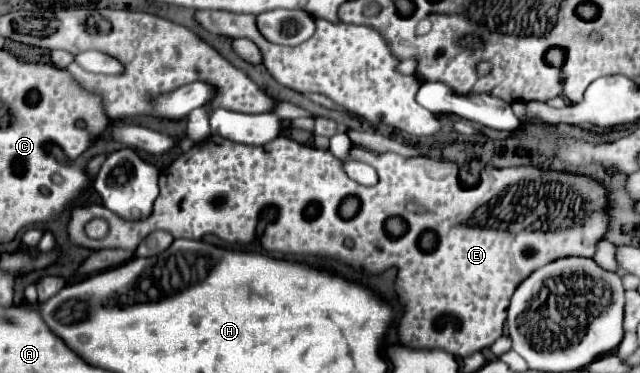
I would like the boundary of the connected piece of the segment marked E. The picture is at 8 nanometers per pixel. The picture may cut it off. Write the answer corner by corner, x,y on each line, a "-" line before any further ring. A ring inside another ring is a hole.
211,135
209,139
193,145
187,153
183,153
181,157
177,157
167,171
161,173
161,193
155,201
155,207
153,207
153,213
143,219
143,221
125,221
121,217
117,217
115,213
111,213
109,209
105,209
103,205
87,205
87,207
77,207
71,215
71,221
69,221
69,237
73,243
81,245
81,247
87,247
91,251
97,251
97,249
115,249
115,247
121,247
121,249
129,249
129,251
135,251
135,247
153,231
157,229
163,229
163,231
169,231
175,239
183,237
183,239
201,239
203,235
207,233
213,233
217,235
221,241
229,243
229,245
239,245
239,247
249,247
249,243
255,239
255,231
257,231
257,225
261,221
261,215
265,209
273,207
277,211
275,219
269,221
265,225
265,231
261,235
261,247
265,251
269,251
271,255
319,255
319,257
335,257
335,259
343,259
349,267
353,269
361,269
365,273
371,273
371,275
379,275
383,273
385,269
389,267
397,267
397,295
401,299
401,307
403,307
403,315
397,323
397,331
399,331
399,337
401,337
401,343
411,347
411,349
443,349
443,351
449,351
453,353
455,357
469,357
477,351
483,351
487,347
493,345
495,339
501,337
503,333
503,323
507,319
507,307
509,307
509,299
513,295
513,291
517,289
517,285
527,277
531,275
535,269
555,261
555,259
561,259
561,257
567,257
567,255
579,255
579,257
593,257
595,251
597,251
597,243
605,237
605,233
609,231
609,223
611,223
611,217
609,217
609,197
607,197
607,187
593,179
593,177
587,177
587,175
577,175
577,173
565,173
565,171
545,171
545,169
537,169
533,165
521,165
521,167
507,167
507,169
495,169
495,167
485,167
481,169
481,179
475,187
461,187
461,181
459,181
459,171
457,167
453,167
453,163
449,161
435,161
431,157
403,157
403,155
397,155
397,153
373,153
369,149
363,149
363,147
353,147
351,151
353,155
357,155
359,161
371,165
375,171
377,171
377,185
373,187
365,187
365,185
359,185
355,183
353,179
349,179
341,167
341,163
331,155
331,151
325,151
325,149
315,149
315,147
307,147
307,145
301,145
289,137
277,137
275,141
263,145
263,147
247,147
247,145
241,145
241,143
229,143
227,139
219,137
219,135
-
345,197
357,197
359,199
359,211
355,217
351,219
341,219
339,217
339,205
-
95,217
101,217
109,223
109,235
105,239
87,239
85,235
85,225
87,221
95,219
-
391,217
399,217
403,221
403,229
401,231
389,231
387,229
387,221
-
551,219
559,219
559,225
561,225
561,219
567,219
567,227
547,227
547,223
551,223
-
345,239
351,239
353,241
353,247
347,247
345,245

